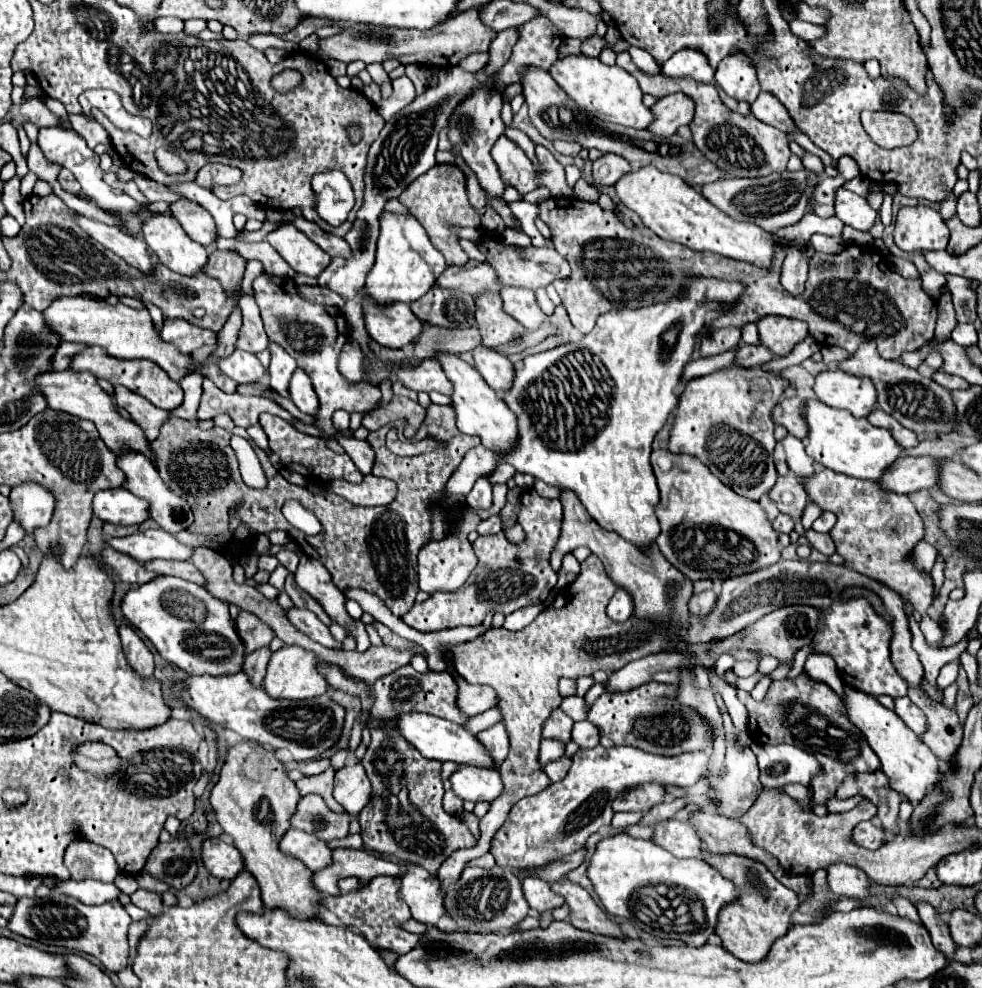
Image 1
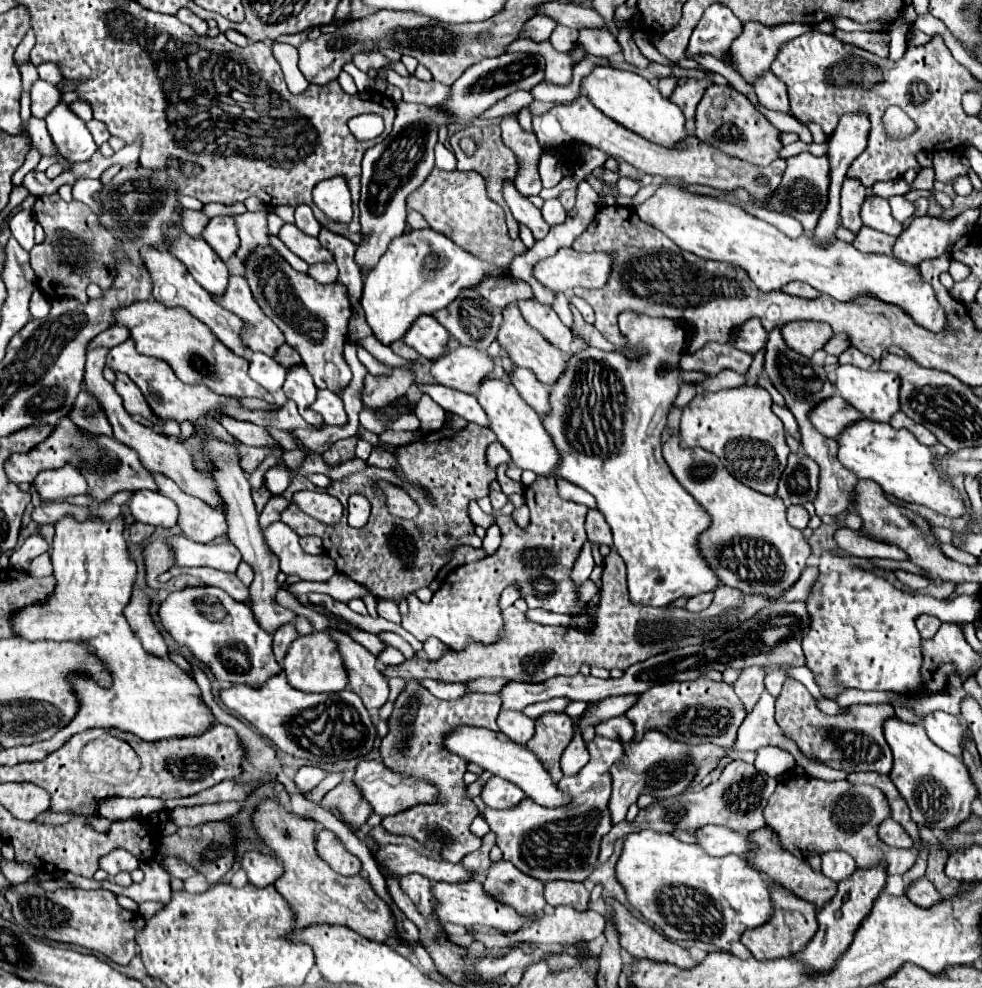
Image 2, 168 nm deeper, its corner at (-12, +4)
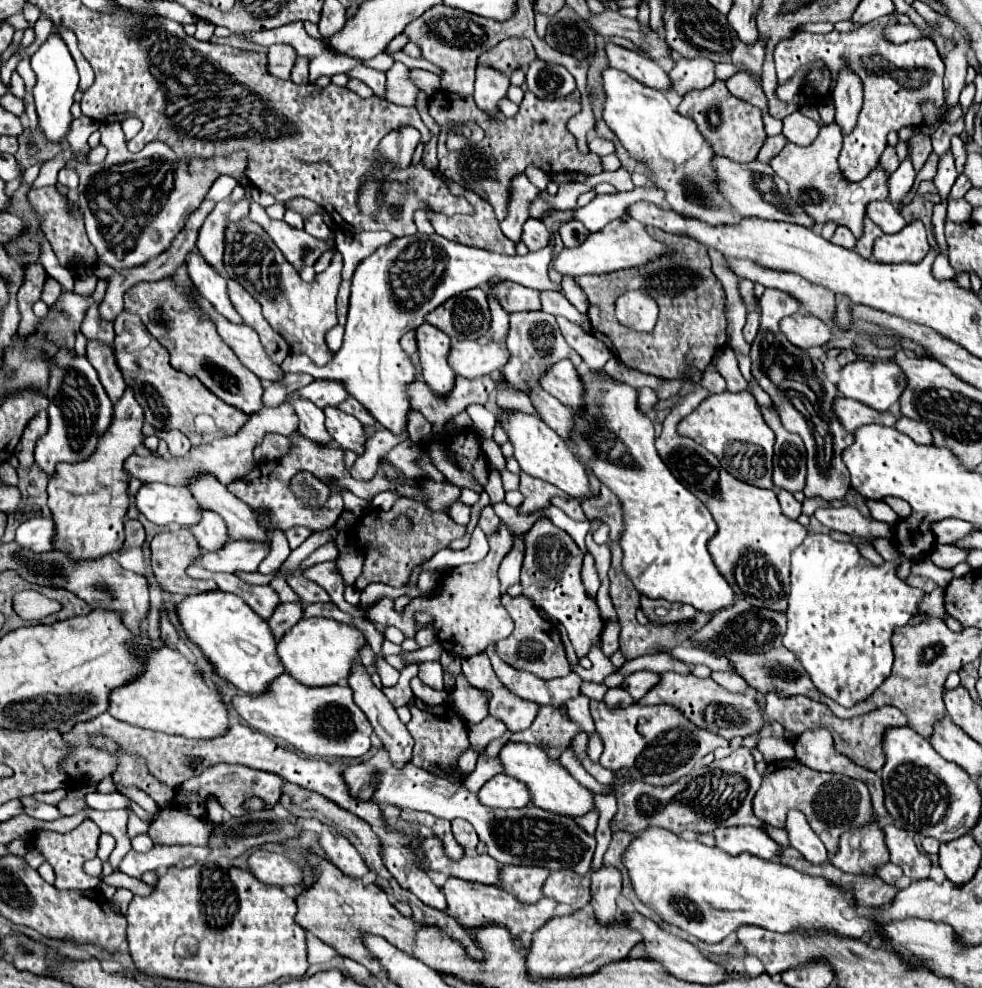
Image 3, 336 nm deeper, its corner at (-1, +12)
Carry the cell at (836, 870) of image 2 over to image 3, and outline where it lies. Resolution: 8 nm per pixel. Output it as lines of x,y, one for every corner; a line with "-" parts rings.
789,811
785,829
789,833
791,847
801,851
801,855
805,859
809,859
809,863
825,863
829,859
825,845
815,835
815,831
809,827
809,823
801,811

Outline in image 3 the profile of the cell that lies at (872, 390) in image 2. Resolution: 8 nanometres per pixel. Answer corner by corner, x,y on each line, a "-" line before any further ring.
857,359
853,363
847,363
845,367
841,367
839,383
837,383
837,389
843,397
865,403
877,411
887,411
899,399
899,395
903,393
903,387
905,387
905,377
903,377
901,369
889,359
885,359
885,361

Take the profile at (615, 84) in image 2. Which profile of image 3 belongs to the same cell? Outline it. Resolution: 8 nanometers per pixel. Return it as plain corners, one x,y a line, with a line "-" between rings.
607,67
601,73
601,79
605,91
603,119
607,127
617,135
629,155
637,161
643,161
647,171
653,173
651,179
667,193
665,199
669,207
681,215
697,217
709,225
735,223
737,215
733,215
731,205
713,187
713,149
697,131
693,119
671,109
663,91
653,91
651,87
637,83
637,79
625,75
625,71

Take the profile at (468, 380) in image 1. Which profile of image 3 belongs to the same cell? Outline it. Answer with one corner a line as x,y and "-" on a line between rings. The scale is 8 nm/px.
505,411
499,415
499,423
513,445
513,457
517,459
523,473
551,483
575,499
591,497
587,471
583,463
571,453
571,447
567,445
567,441
561,439
551,427
547,427
539,417
523,411

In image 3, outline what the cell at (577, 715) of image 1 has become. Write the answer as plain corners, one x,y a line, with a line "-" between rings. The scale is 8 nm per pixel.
637,671
633,675
629,675
625,679
625,689
629,691
629,695
637,701
641,699
653,685
657,685
659,681
659,675
657,673
651,673
651,671

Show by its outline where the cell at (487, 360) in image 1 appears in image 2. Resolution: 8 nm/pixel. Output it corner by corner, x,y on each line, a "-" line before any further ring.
516,367
514,373
510,375
510,381
518,389
518,393
522,395
522,399
540,417
546,417
550,413
550,387
544,387
544,383
540,383
536,379
536,375
532,375
532,371

